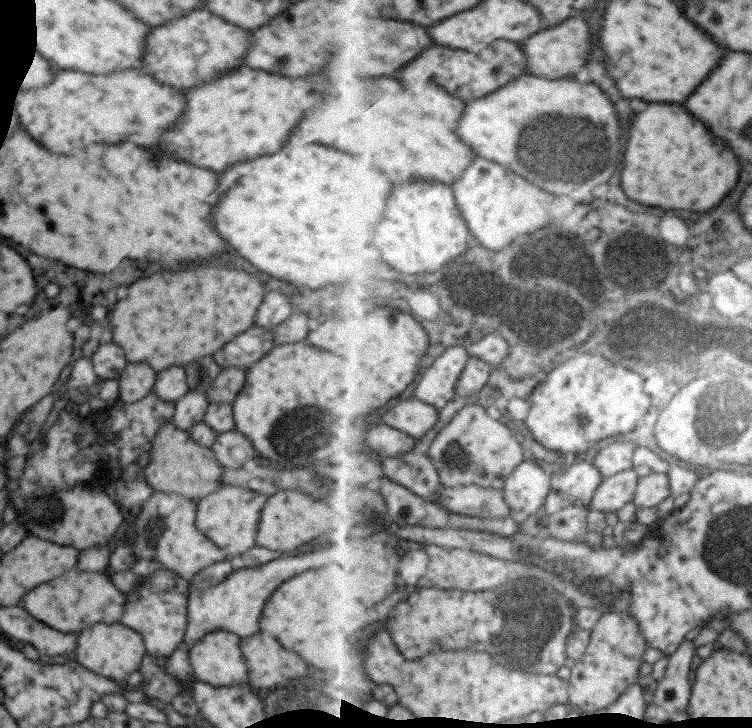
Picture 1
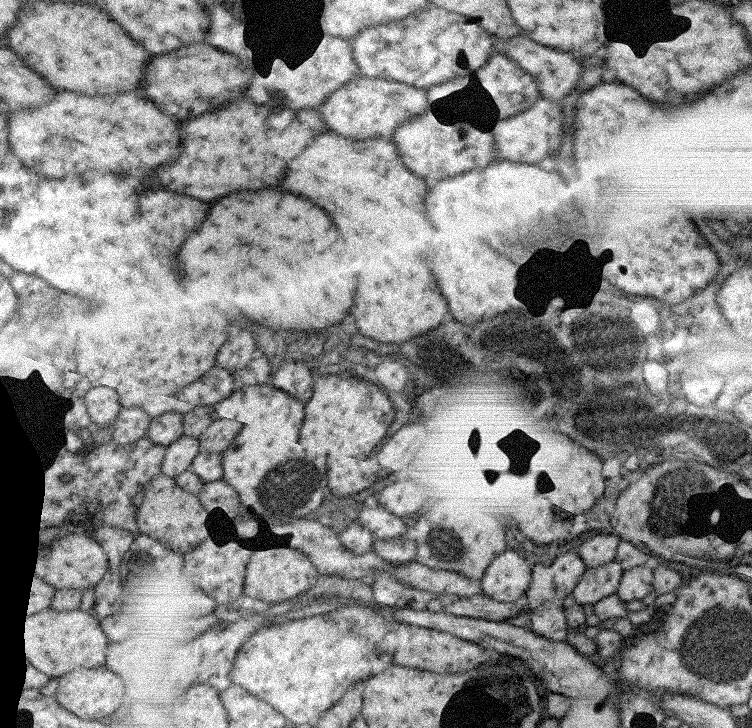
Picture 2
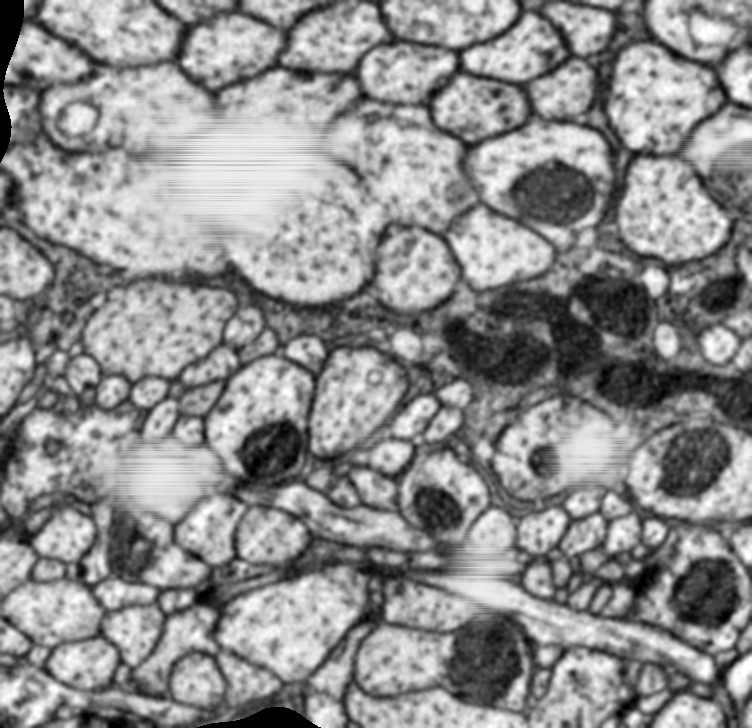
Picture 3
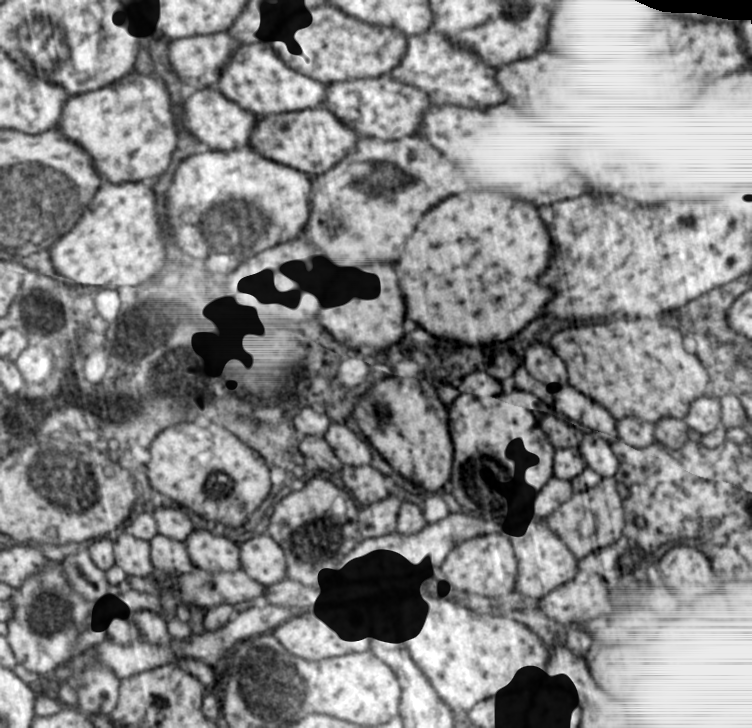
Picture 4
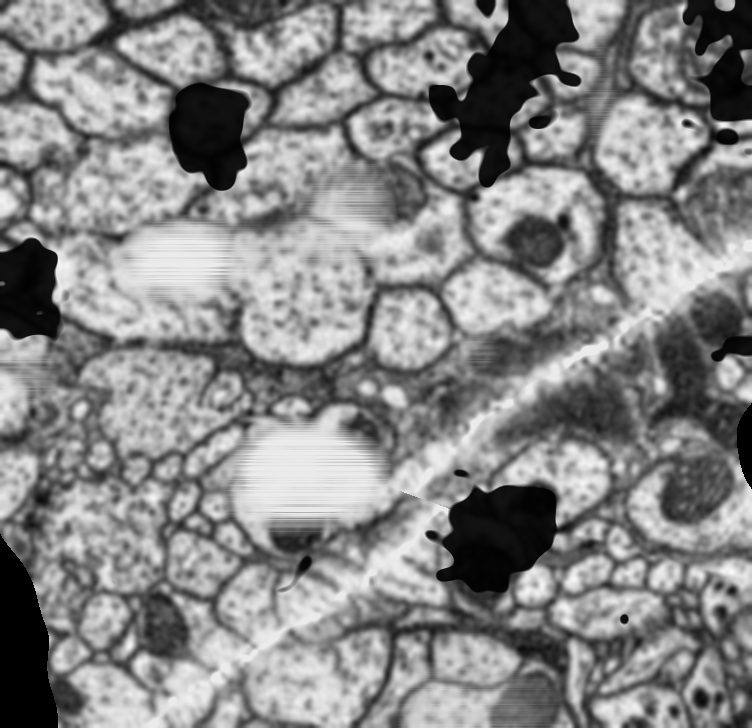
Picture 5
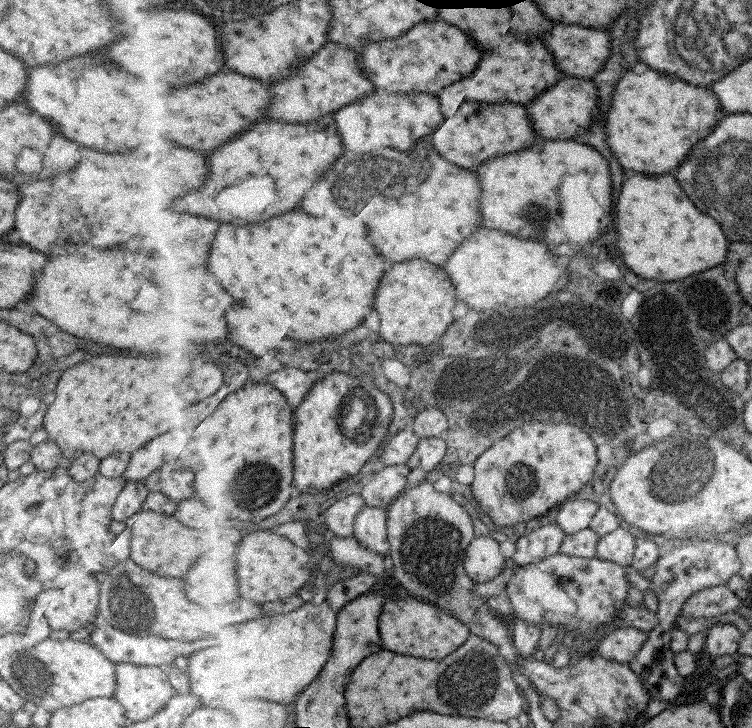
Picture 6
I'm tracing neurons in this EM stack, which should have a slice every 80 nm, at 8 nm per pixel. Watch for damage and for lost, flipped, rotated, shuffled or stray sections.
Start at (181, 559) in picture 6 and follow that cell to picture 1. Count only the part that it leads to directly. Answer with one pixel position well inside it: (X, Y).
(177, 465)

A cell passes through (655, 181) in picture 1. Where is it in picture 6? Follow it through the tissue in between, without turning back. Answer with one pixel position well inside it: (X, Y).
(662, 237)

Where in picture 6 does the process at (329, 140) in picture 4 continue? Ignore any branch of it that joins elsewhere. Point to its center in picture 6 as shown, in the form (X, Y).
(472, 133)

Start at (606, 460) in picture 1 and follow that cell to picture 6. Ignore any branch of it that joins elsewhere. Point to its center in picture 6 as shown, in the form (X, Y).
(574, 516)

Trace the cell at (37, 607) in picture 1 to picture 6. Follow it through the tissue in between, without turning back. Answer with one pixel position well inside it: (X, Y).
(56, 675)

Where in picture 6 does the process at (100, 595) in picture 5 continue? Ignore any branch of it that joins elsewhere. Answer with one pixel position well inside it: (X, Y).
(71, 604)

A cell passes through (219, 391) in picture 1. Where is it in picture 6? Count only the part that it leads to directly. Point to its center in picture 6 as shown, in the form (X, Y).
(186, 456)

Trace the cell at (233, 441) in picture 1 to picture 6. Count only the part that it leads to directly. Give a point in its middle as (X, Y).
(190, 513)

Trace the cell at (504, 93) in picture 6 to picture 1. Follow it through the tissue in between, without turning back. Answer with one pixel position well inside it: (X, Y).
(502, 22)

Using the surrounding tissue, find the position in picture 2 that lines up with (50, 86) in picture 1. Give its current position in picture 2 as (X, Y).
(34, 103)

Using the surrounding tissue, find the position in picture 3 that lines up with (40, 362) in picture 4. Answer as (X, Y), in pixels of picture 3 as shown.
(724, 344)

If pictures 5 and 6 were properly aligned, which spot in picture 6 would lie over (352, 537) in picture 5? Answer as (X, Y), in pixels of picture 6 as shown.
(310, 497)

